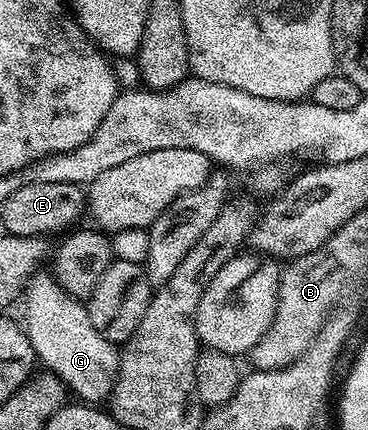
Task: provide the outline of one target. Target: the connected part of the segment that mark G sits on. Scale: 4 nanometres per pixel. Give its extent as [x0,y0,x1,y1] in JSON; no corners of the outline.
[24,271,121,403]

